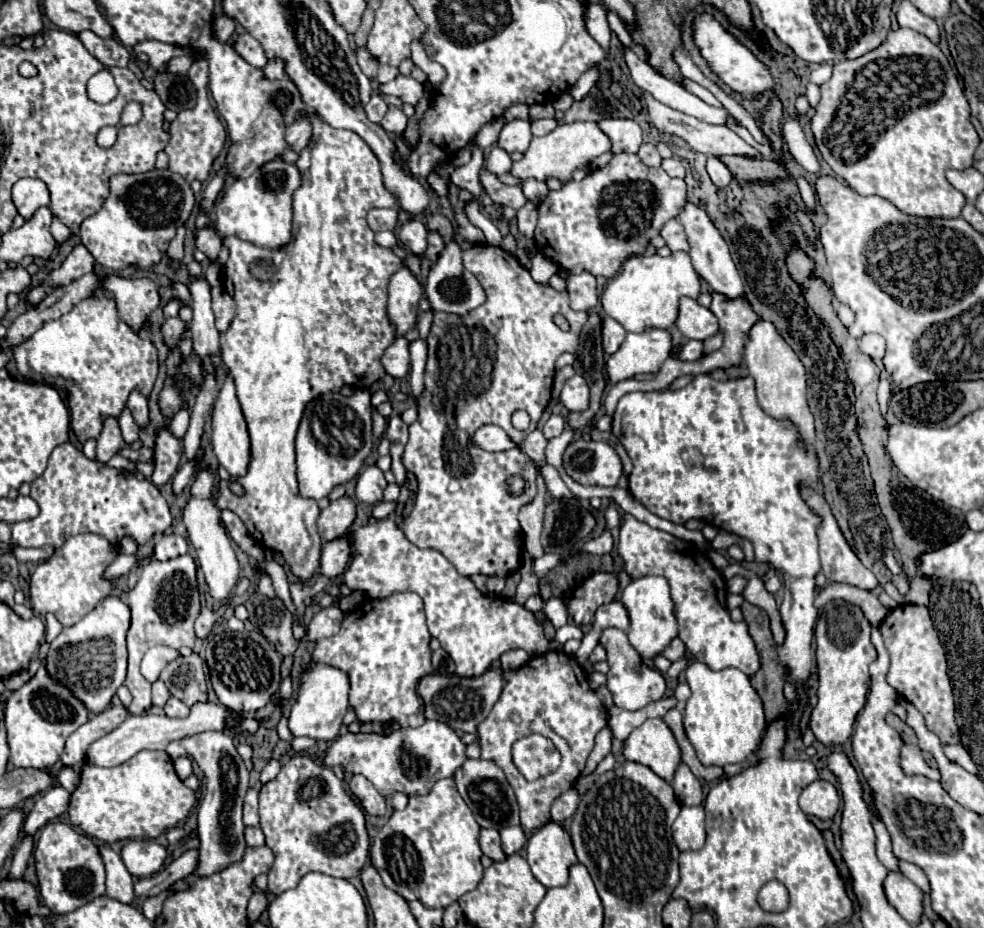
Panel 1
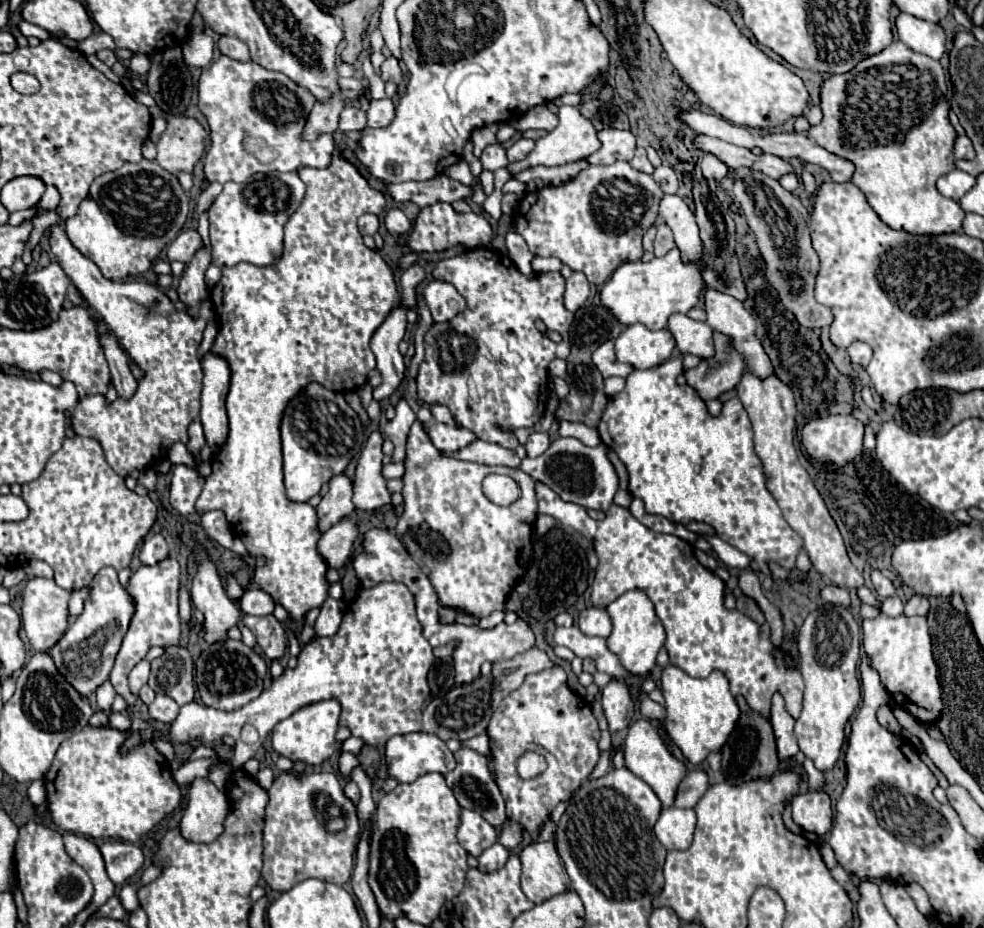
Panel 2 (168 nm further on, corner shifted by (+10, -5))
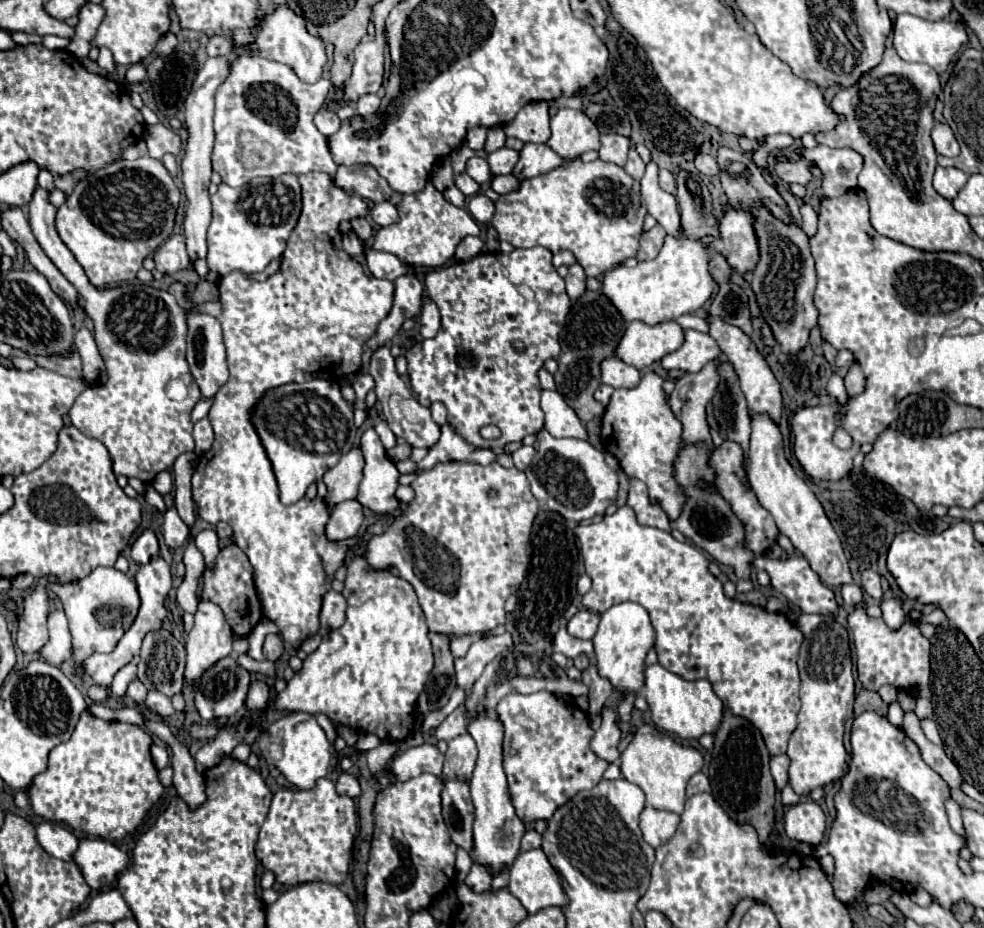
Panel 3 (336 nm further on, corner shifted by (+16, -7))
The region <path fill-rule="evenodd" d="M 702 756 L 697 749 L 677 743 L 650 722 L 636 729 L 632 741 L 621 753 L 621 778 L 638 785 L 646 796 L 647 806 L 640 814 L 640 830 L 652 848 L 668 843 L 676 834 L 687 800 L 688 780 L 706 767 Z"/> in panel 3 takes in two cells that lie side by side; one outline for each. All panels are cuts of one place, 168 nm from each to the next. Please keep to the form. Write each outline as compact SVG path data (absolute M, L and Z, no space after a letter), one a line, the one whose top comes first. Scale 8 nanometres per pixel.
M645 722L636 729L632 741L621 753L621 778L644 791L647 805L680 815L685 809L688 780L706 767L702 756L697 749L677 743L654 724Z
M647 805L640 814L640 830L652 848L668 843L680 824L680 815Z

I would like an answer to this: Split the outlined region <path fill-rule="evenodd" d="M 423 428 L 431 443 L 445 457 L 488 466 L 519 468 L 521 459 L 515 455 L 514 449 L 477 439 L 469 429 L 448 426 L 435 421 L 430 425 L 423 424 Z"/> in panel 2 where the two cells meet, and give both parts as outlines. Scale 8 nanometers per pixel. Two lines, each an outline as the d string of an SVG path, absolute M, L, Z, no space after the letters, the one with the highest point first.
M434 421L430 425L423 424L423 428L431 443L439 451L457 452L457 449L465 448L471 441L477 439L469 429L448 426L440 422Z
M474 439L465 448L457 449L457 452L441 451L441 454L461 461L482 463L488 466L508 466L514 469L519 468L521 460L515 455L514 449L504 448L482 441L482 439Z

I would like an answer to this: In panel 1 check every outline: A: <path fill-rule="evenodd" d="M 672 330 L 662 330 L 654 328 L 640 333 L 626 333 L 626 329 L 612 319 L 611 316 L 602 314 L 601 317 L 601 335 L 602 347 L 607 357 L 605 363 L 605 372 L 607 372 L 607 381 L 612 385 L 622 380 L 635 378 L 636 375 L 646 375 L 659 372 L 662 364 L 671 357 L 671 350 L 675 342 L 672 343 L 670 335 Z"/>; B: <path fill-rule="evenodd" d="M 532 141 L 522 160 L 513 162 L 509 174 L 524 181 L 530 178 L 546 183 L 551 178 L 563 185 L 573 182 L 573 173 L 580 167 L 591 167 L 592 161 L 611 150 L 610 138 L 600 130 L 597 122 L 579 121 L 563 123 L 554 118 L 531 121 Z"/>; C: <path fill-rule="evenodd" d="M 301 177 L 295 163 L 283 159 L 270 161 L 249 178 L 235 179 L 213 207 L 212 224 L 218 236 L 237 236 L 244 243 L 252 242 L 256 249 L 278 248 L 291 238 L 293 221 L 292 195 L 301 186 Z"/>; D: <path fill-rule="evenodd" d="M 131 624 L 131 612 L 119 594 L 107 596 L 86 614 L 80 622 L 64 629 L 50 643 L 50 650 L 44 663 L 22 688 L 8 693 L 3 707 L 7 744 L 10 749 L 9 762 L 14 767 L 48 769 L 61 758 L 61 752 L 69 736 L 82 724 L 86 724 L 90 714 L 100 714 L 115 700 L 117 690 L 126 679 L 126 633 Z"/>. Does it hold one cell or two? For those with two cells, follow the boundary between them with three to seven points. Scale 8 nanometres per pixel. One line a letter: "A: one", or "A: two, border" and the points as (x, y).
A: two, border (627, 333), (617, 348), (606, 356)
B: two, border (560, 122), (544, 135), (533, 137)
C: one
D: two, border (43, 663), (47, 672), (62, 684), (90, 713)

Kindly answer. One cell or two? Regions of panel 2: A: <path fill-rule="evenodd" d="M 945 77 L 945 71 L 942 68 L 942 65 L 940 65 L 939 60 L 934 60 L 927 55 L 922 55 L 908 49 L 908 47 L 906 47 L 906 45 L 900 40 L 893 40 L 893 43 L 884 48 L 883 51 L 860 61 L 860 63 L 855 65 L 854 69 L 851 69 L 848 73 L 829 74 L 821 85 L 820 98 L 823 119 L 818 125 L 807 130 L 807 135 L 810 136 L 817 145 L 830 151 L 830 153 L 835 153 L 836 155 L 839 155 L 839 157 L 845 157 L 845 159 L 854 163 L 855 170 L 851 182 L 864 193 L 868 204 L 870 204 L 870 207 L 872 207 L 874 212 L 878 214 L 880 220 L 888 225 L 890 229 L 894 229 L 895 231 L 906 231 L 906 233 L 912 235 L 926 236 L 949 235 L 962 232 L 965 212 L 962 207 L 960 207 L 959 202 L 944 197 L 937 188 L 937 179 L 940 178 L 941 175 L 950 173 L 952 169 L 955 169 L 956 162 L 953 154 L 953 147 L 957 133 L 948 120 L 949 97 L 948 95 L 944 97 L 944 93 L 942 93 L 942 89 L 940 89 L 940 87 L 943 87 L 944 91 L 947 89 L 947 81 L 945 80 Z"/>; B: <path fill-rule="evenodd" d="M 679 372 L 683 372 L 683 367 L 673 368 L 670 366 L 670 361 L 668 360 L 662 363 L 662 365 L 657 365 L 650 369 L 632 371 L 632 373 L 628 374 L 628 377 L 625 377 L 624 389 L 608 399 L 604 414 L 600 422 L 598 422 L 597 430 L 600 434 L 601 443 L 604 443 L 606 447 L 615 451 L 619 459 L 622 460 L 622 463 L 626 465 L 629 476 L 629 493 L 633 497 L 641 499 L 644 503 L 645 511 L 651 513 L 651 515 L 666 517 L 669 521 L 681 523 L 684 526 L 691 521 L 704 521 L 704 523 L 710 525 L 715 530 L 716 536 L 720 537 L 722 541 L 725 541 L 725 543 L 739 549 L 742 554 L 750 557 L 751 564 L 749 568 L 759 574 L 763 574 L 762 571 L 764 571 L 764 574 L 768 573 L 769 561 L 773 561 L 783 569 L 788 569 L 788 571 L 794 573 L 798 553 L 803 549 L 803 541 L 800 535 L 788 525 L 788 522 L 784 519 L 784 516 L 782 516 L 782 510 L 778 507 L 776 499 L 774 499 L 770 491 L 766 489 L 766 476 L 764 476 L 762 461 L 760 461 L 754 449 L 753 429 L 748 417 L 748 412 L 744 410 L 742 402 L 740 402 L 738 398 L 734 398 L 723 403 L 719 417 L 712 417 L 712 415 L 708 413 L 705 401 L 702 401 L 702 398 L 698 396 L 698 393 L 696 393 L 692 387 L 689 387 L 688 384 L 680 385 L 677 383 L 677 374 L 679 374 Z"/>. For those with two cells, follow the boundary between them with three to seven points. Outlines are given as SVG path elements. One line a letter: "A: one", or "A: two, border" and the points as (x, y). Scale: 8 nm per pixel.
A: one
B: one

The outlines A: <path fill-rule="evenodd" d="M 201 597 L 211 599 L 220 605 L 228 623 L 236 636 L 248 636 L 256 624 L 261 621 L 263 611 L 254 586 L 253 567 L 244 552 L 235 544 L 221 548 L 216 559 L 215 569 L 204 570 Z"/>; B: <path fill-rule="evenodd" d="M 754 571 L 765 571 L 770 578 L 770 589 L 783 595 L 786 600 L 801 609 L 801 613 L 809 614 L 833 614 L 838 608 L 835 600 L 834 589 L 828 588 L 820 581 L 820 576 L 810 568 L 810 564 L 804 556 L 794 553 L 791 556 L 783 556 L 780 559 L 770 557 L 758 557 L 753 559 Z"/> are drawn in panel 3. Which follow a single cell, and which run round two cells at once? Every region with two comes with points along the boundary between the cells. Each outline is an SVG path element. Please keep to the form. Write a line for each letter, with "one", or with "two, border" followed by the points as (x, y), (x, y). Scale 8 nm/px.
A: one
B: one

